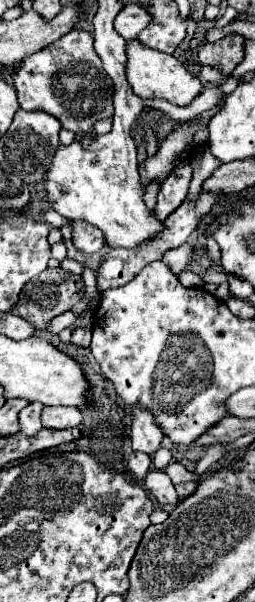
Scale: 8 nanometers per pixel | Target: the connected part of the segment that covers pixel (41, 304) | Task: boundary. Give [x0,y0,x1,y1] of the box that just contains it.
[17,267,85,331]

